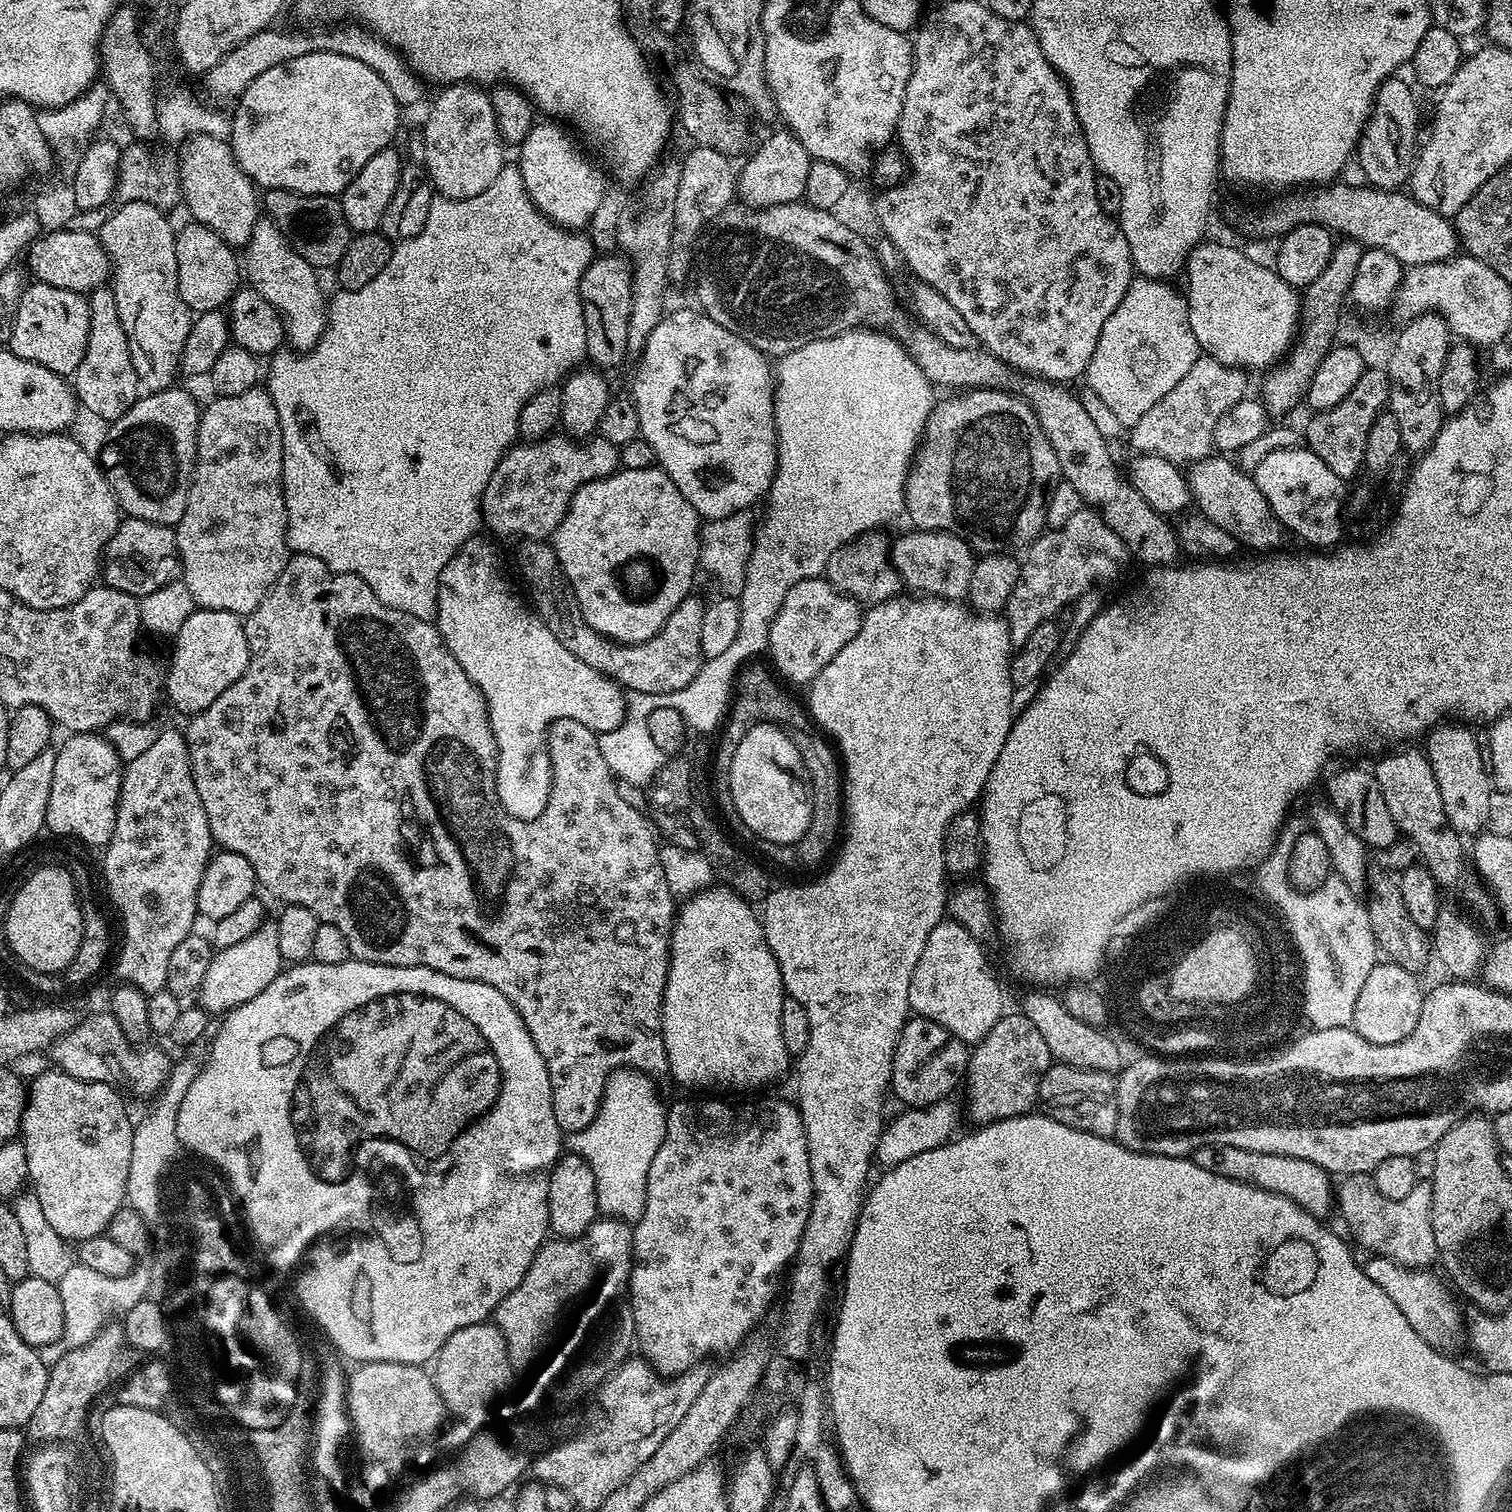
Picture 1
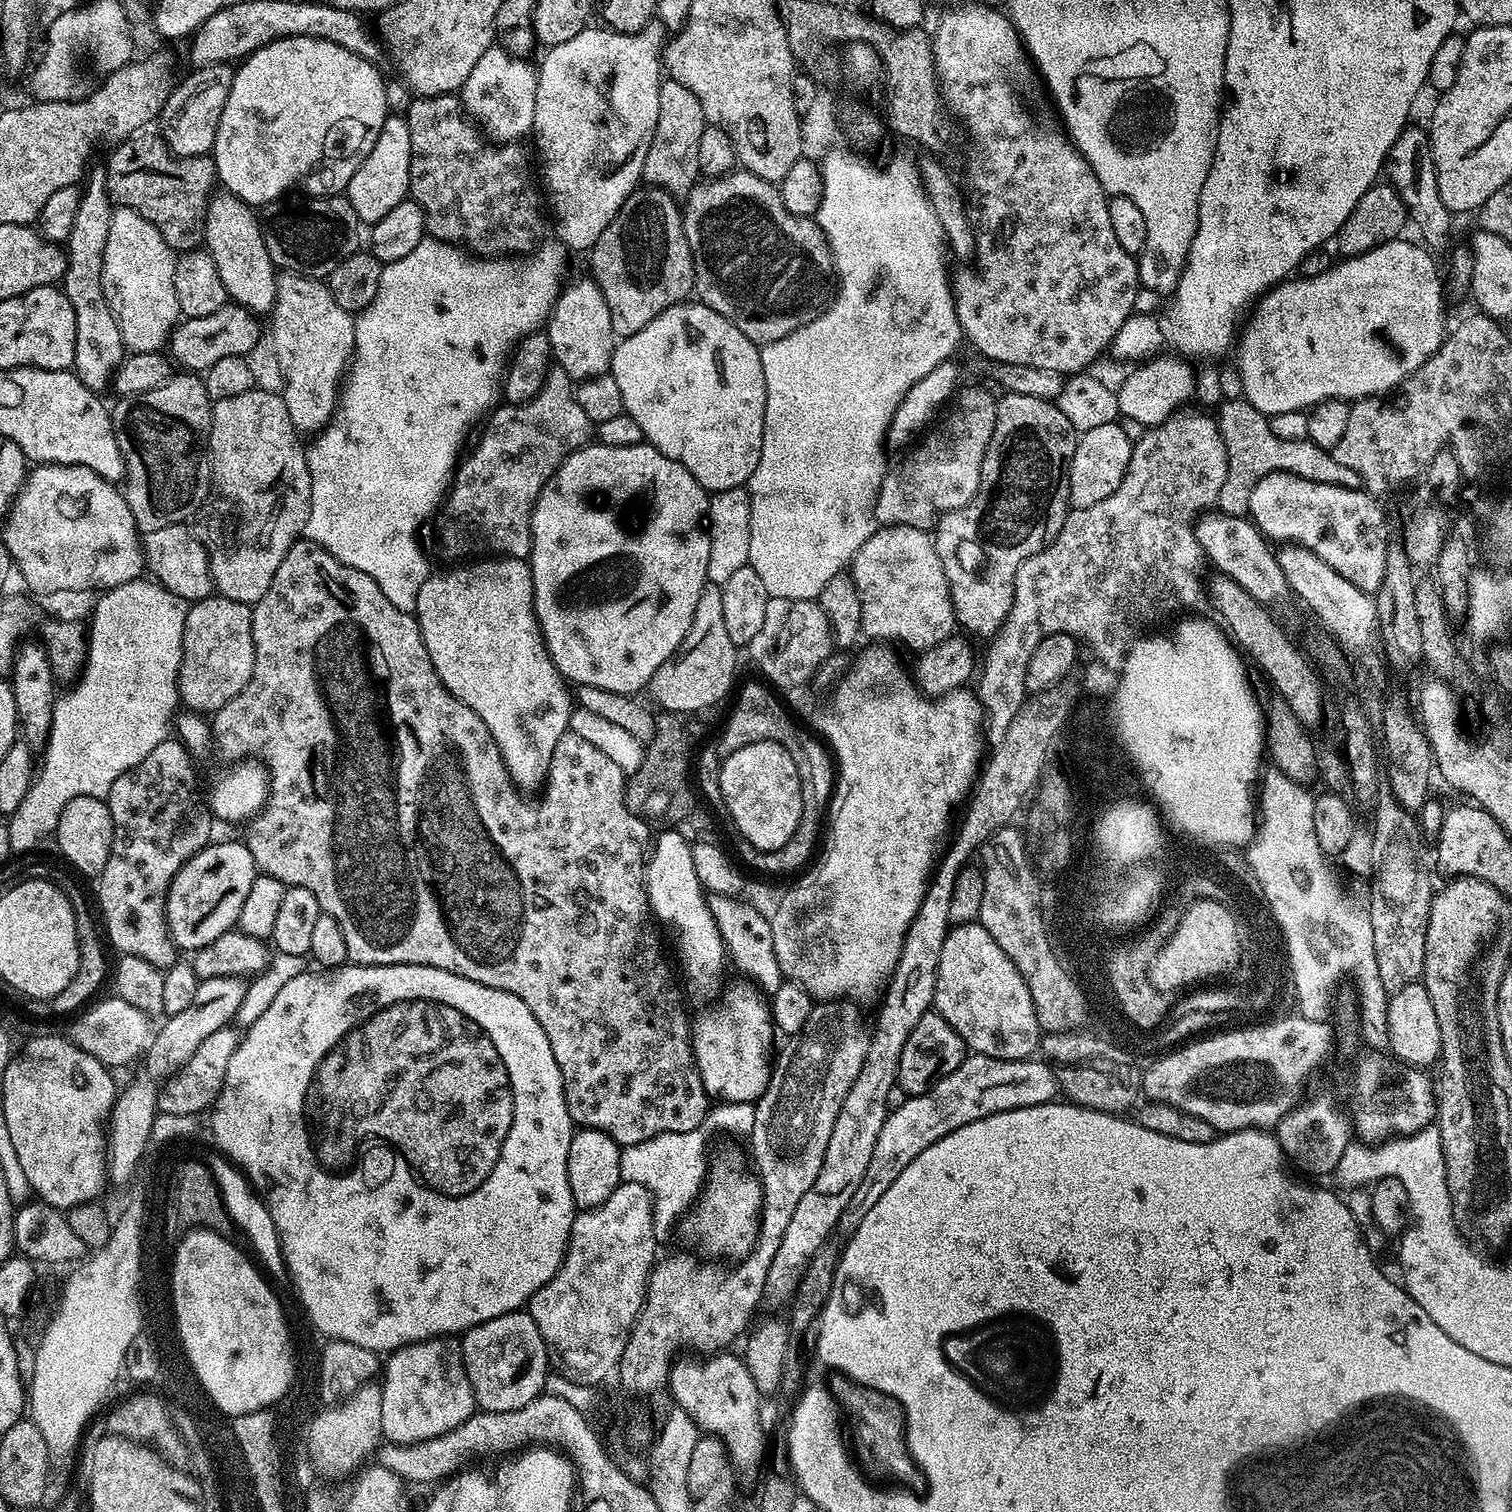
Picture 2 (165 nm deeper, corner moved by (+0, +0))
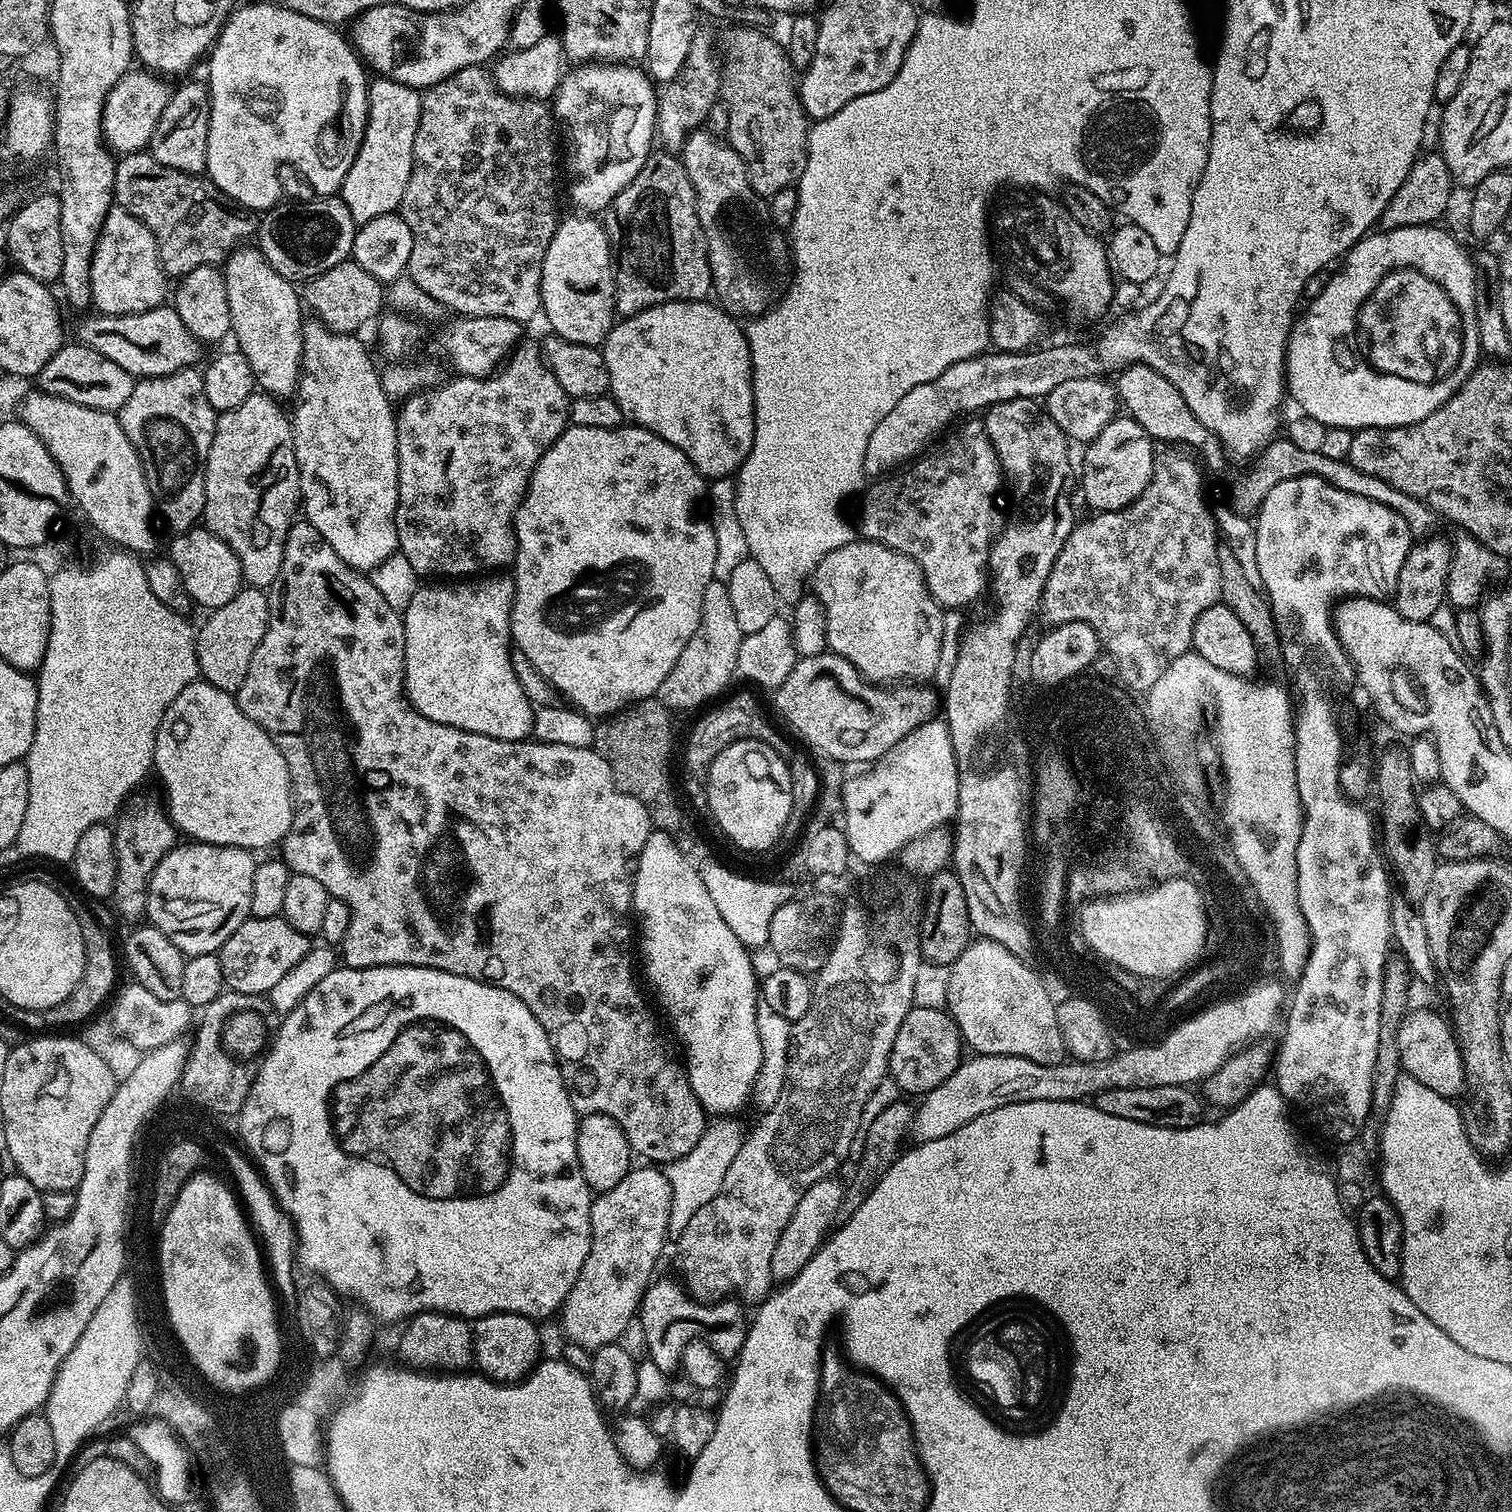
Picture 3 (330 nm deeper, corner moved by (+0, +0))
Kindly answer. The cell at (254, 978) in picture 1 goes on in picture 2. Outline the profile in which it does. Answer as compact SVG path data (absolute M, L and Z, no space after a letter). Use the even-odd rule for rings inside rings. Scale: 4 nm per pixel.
M241 977L210 978L201 980L194 998L186 1010L167 1017L160 1029L155 1029L146 1051L143 1053L144 1065L136 1072L132 1085L121 1091L112 1106L112 1114L106 1125L106 1172L116 1184L124 1184L133 1179L136 1163L147 1147L147 1138L152 1135L152 1123L158 1114L162 1085L175 1076L186 1062L214 1034L214 1030L229 1027L235 1021L238 1006L242 1006L242 998L248 989Z

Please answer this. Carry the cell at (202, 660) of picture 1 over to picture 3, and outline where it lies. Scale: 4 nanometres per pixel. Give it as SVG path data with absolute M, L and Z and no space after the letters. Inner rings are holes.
M251 586L241 587L230 602L221 608L213 608L207 613L208 621L196 632L196 657L200 667L199 675L208 684L218 686L223 692L235 692L240 689L246 678L246 670L250 670L250 658L254 658L254 650L258 650L258 642L262 642L262 634L266 634L268 625L268 592L263 588Z

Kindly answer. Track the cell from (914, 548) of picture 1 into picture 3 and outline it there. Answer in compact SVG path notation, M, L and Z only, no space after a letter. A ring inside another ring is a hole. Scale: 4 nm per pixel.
M854 538L818 562L810 577L810 592L824 607L828 648L849 660L865 680L876 686L888 686L893 682L933 679L943 646L946 612L930 594L922 570L909 556L873 540Z

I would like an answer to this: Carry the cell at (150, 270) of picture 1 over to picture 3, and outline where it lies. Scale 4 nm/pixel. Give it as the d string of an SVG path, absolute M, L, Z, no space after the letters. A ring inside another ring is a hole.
M113 206L106 214L106 218L100 227L100 237L94 250L94 258L90 266L90 282L92 283L92 304L105 316L125 316L126 314L138 314L146 310L154 310L165 303L164 295L169 295L164 268L160 264L160 255L156 249L154 234L134 214L130 214L125 208Z

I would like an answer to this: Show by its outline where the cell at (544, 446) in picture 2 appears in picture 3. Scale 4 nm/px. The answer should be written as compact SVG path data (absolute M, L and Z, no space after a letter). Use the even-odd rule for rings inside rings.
M528 338L521 339L520 343L516 345L514 351L509 355L508 359L496 369L495 372L490 376L461 376L457 375L456 380L448 380L445 384L437 386L433 392L424 392L425 390L417 391L415 394L407 397L403 401L404 404L399 405L398 411L396 412L396 433L398 434L398 506L396 507L396 542L398 545L399 555L406 558L406 562L410 562L410 566L416 571L417 577L424 578L424 576L432 576L428 578L468 578L473 574L483 573L485 570L504 570L504 568L513 563L516 559L516 528L512 525L512 520L516 516L516 507L522 502L522 498L526 494L528 489L528 483L532 477L532 472L538 466L538 462L542 458L542 454L546 451L550 445L556 441L563 433L565 428L569 427L570 421L568 418L568 406L570 398L566 394L566 390L562 390L562 386L558 386L558 378L554 378L554 374L548 368L548 365L544 362L542 355L542 348L539 343L536 344Z

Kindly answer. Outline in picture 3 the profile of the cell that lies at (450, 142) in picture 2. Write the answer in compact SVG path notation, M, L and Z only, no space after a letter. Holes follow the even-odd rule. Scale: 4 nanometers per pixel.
M470 66L466 70L458 70L450 78L446 78L442 82L438 82L433 88L427 89L423 93L420 101L420 117L418 118L418 134L414 134L414 158L412 159L412 169L410 170L410 182L406 182L406 194L402 194L402 202L400 203L398 214L406 222L406 226L410 226L410 234L414 234L414 250L410 250L410 262L406 273L407 279L414 281L422 291L427 293L429 297L437 304L445 304L452 311L452 314L461 316L481 316L482 318L510 318L527 322L535 316L541 315L540 307L540 283L542 282L542 262L546 258L546 250L550 246L550 238L554 238L556 226L558 223L558 215L556 216L556 124L557 117L554 115L553 109L549 107L545 101L529 100L527 98L517 98L508 96L496 85L495 75L487 67Z

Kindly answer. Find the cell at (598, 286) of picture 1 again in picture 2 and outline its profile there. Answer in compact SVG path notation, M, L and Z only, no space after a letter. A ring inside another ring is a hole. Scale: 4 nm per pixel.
M640 186L629 194L616 217L602 230L590 249L590 256L591 279L596 281L606 298L610 322L620 338L638 334L638 330L642 330L646 322L658 318L662 310L685 303L696 286L684 214L677 197L664 188Z

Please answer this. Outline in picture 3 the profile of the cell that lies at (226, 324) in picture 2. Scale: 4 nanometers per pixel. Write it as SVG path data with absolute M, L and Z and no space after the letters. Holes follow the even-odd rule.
M161 306L125 316L95 315L84 316L77 322L75 339L98 350L102 358L118 362L118 366L122 366L122 370L129 372L133 378L165 376L201 363L200 340L186 330L186 322L178 318L175 307Z

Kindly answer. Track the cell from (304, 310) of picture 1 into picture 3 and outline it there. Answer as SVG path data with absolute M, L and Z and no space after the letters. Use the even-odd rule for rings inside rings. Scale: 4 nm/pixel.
M316 318L305 323L302 375L296 385L296 409L291 409L290 419L300 471L303 519L330 542L334 554L346 566L368 574L398 552L398 434L394 404L384 392L381 373L378 368L376 372L363 342L356 339L360 338L346 332L331 332L327 324Z

